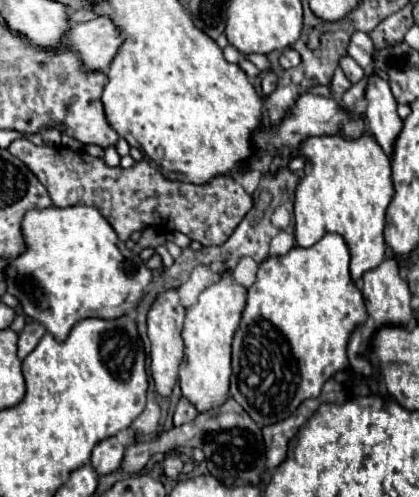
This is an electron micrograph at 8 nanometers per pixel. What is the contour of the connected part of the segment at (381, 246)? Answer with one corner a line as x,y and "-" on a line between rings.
363,134
357,140
345,140
341,136
313,136
301,144
299,154
307,158
307,166
295,192
295,242
301,248
309,248
327,232
343,236
351,254
351,280
357,282
367,270
373,270
385,260
385,212
391,202
391,194
395,194
391,190
391,160
371,134

